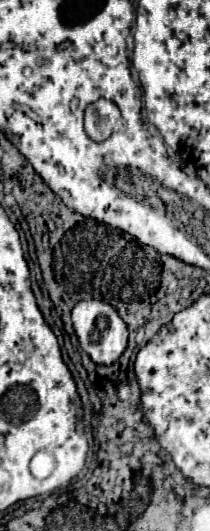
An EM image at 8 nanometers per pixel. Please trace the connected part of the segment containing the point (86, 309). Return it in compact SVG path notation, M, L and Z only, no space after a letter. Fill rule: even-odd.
M82 300L72 310L72 322L80 346L90 354L96 364L112 364L116 362L128 344L128 326L118 314L118 310L104 300Z

